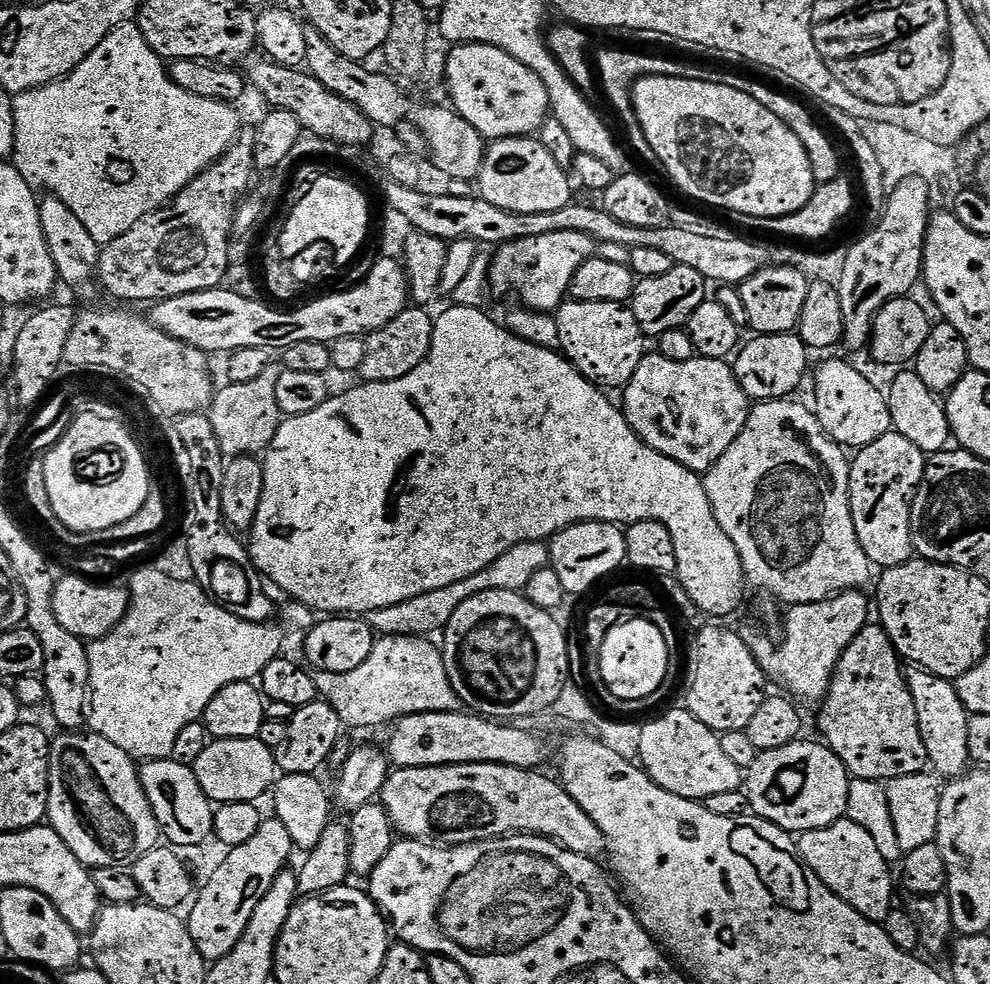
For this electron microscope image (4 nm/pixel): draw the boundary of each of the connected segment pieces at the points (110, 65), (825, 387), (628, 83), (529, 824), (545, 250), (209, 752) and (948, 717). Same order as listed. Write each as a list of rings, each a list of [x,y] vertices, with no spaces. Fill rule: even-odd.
[[[135,22],[115,28],[71,74],[55,80],[53,84],[19,93],[13,99],[12,105],[14,106],[14,130],[16,131],[14,165],[17,171],[34,189],[40,190],[40,187],[44,187],[45,193],[57,196],[63,204],[70,206],[70,210],[74,210],[74,214],[77,215],[78,222],[82,222],[82,226],[90,230],[90,238],[94,238],[94,242],[101,246],[126,234],[126,230],[130,230],[130,226],[134,226],[134,222],[138,222],[138,218],[142,218],[146,213],[154,211],[155,208],[163,208],[195,176],[205,172],[214,161],[220,159],[242,131],[240,116],[232,109],[235,107],[231,103],[190,94],[182,90],[182,86],[173,82],[165,61],[148,45]]]
[[[828,360],[817,370],[814,411],[825,434],[848,450],[870,446],[870,442],[878,442],[892,431],[887,395],[844,360]]]
[[[608,48],[605,52],[595,53],[594,64],[598,69],[598,84],[608,95],[612,108],[616,111],[618,119],[624,123],[624,132],[634,138],[642,137],[642,126],[636,117],[636,111],[632,105],[632,85],[644,76],[669,76],[670,78],[690,78],[691,80],[708,80],[711,84],[730,86],[734,90],[742,90],[742,94],[750,94],[754,102],[762,102],[766,110],[770,110],[794,134],[798,134],[798,142],[806,146],[806,154],[810,158],[810,170],[814,170],[814,178],[817,184],[825,184],[841,175],[840,156],[832,145],[832,140],[816,125],[816,120],[796,100],[791,100],[784,92],[775,92],[768,84],[759,84],[748,76],[739,76],[736,72],[723,72],[720,68],[703,68],[700,64],[687,64],[684,60],[675,60],[672,56],[659,56],[656,52],[635,52],[632,48]]]
[[[447,764],[437,768],[396,768],[389,771],[382,793],[382,803],[392,820],[392,827],[401,837],[439,842],[444,846],[469,844],[475,840],[495,841],[499,836],[527,834],[544,836],[561,844],[574,854],[600,858],[606,852],[606,838],[602,830],[570,798],[564,785],[543,776],[543,771],[515,768],[505,764]]]
[[[558,230],[554,234],[522,238],[499,245],[490,260],[488,279],[493,293],[516,292],[523,307],[534,312],[555,313],[568,296],[570,278],[582,262],[596,255],[596,241],[578,230]]]
[[[259,737],[250,739],[226,739],[211,741],[206,750],[202,752],[192,765],[193,772],[198,778],[199,785],[209,800],[216,804],[230,802],[256,802],[259,797],[268,789],[275,785],[278,778],[278,765],[276,755],[273,749],[269,749]]]
[[[909,667],[904,674],[910,698],[914,698],[914,710],[918,714],[918,730],[922,730],[922,742],[926,746],[929,765],[941,777],[955,778],[969,771],[968,717],[970,713],[958,698],[955,683],[938,674],[930,674],[925,668]]]

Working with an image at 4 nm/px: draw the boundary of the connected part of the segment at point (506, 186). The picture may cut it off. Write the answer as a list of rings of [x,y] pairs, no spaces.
[[[515,136],[494,140],[487,145],[478,177],[478,196],[491,205],[514,214],[550,214],[550,210],[562,210],[562,206],[573,203],[572,188],[574,189],[574,184],[569,173],[562,166],[558,166],[558,162],[554,162],[554,154],[550,154],[550,150],[546,150],[546,146],[542,146],[539,139]]]

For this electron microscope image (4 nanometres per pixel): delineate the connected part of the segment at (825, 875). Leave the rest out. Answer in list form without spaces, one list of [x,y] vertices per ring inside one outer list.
[[[847,818],[835,820],[830,826],[799,833],[800,858],[807,868],[842,902],[846,902],[867,920],[884,922],[894,908],[892,903],[892,870],[878,850],[877,843],[860,825]]]

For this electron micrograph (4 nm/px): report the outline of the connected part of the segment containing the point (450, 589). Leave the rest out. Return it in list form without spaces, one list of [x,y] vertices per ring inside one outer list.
[[[539,540],[521,542],[518,546],[508,550],[502,558],[498,558],[498,562],[486,566],[486,570],[482,570],[470,578],[462,578],[462,582],[454,582],[454,586],[442,586],[442,590],[430,590],[430,594],[418,594],[418,598],[410,598],[406,602],[398,602],[398,606],[386,606],[382,610],[374,610],[370,613],[372,631],[380,636],[427,637],[432,634],[428,632],[439,633],[448,625],[450,618],[454,618],[454,610],[458,610],[458,606],[462,606],[462,602],[468,601],[469,598],[474,598],[474,594],[482,594],[486,590],[510,590],[511,592],[523,593],[527,589],[530,578],[534,578],[534,574],[538,574],[540,569],[547,567],[550,563],[551,549],[547,543]]]

